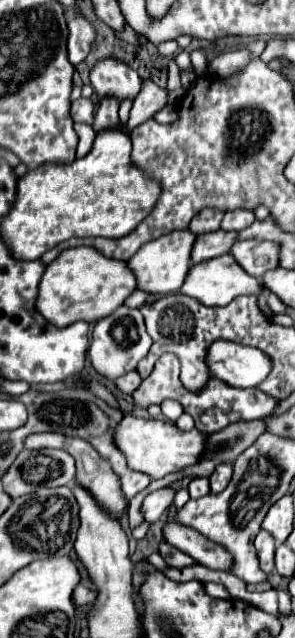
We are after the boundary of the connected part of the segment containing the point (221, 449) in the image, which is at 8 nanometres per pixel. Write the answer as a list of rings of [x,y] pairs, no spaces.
[[[251,420],[251,422],[235,422],[227,428],[211,434],[207,438],[207,454],[203,454],[203,462],[199,466],[193,466],[191,470],[183,470],[179,478],[183,476],[211,476],[213,470],[219,464],[233,464],[235,458],[251,446],[261,434],[265,432],[263,420]]]

